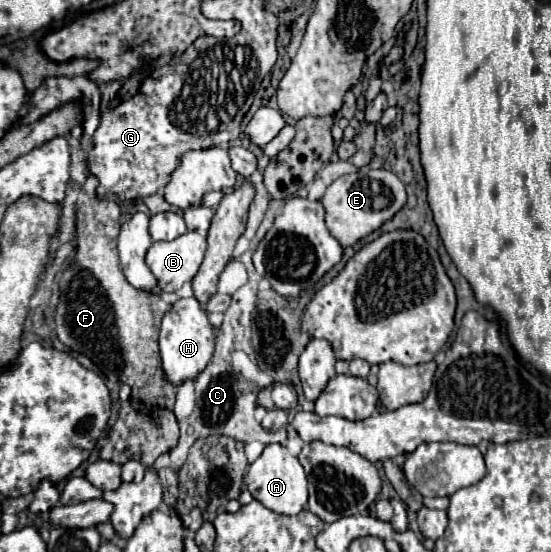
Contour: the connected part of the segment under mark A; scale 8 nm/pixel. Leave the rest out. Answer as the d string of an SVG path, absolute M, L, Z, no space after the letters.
M269 444L263 454L249 466L245 476L245 486L265 508L277 514L299 514L307 506L307 478L303 466L295 456L291 456L281 444Z

